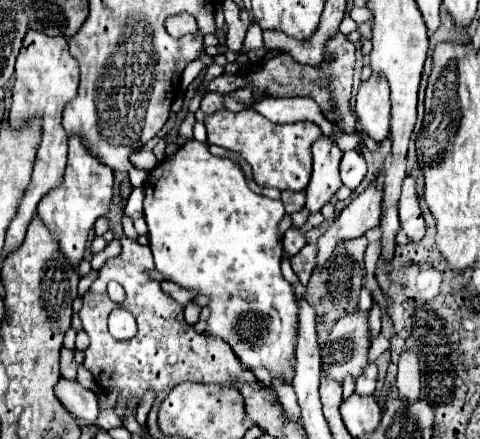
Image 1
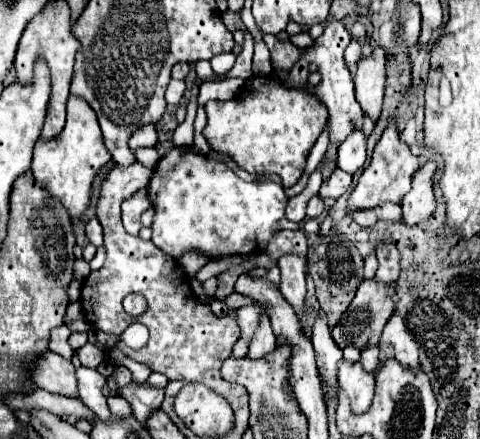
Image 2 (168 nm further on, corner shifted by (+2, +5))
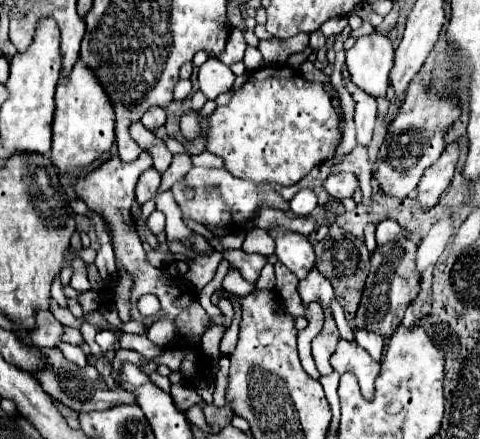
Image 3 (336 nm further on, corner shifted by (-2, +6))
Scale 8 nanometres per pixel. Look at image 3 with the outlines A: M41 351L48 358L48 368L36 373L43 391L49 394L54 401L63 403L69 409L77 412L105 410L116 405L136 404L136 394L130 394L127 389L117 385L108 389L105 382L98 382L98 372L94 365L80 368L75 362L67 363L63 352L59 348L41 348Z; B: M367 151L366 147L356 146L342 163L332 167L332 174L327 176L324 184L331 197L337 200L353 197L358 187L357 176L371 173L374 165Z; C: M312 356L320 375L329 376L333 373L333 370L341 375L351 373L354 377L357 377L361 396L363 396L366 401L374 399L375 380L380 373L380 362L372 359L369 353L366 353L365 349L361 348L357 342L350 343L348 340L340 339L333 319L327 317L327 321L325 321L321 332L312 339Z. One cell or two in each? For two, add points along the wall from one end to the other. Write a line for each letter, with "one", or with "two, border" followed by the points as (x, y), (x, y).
A: one
B: two, border (332, 172), (342, 170), (353, 172), (357, 175)
C: two, border (340, 339), (329, 357), (330, 365), (334, 369)

